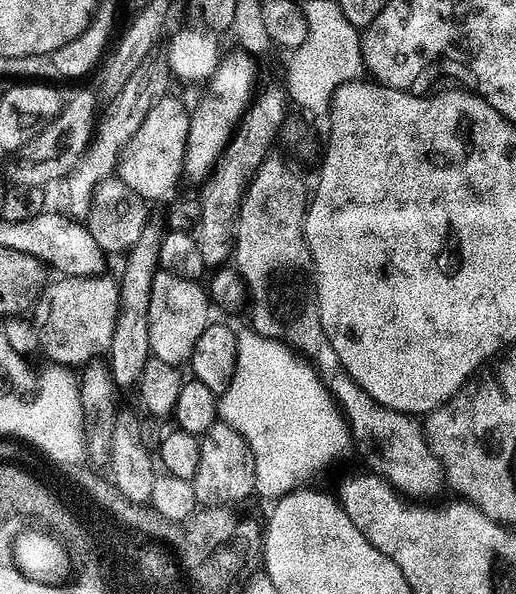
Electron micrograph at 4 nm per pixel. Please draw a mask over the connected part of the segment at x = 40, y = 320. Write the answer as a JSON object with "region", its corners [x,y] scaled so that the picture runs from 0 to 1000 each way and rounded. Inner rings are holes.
{"region":[[[188,463],[184,466],[118,465],[91,481],[70,503],[66,529],[70,547],[78,552],[78,574],[89,593],[101,598],[99,606],[130,618],[161,618],[180,606],[178,591],[186,581],[207,589],[225,557],[225,535],[233,530],[233,476],[223,465]]]}

